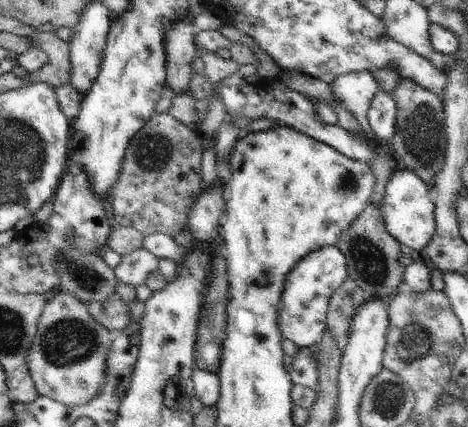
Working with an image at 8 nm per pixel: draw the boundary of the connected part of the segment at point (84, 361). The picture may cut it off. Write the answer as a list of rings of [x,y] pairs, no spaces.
[[[59,291],[46,303],[27,352],[27,367],[37,393],[69,407],[88,404],[103,391],[107,356],[119,333],[100,324],[80,299]]]

